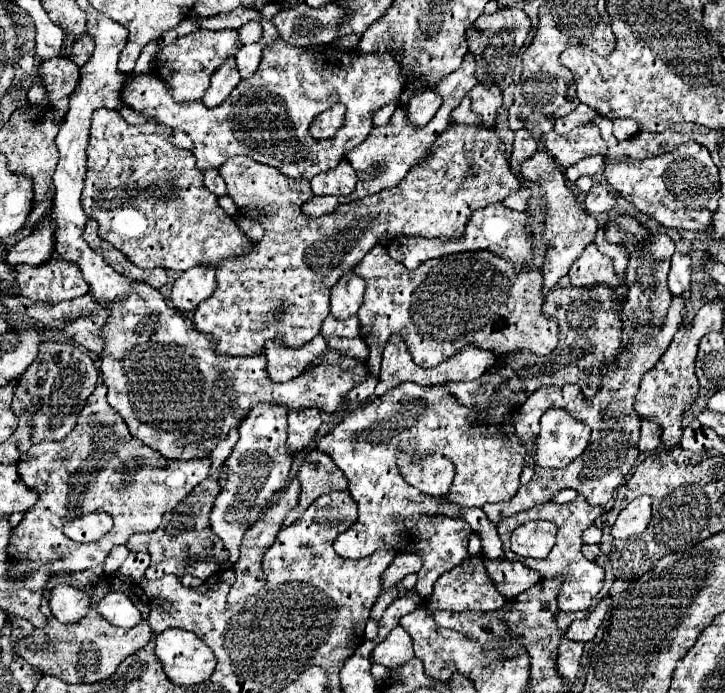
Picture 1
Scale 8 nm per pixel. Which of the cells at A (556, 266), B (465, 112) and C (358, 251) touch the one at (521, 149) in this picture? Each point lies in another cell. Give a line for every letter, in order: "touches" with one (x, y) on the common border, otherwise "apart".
A: touches (526, 159)
B: apart
C: touches (510, 166)

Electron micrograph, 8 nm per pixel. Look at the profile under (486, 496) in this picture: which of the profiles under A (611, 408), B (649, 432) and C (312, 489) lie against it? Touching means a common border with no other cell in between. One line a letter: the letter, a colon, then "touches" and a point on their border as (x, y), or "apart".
A: touches (539, 429)
B: apart
C: touches (334, 465)

